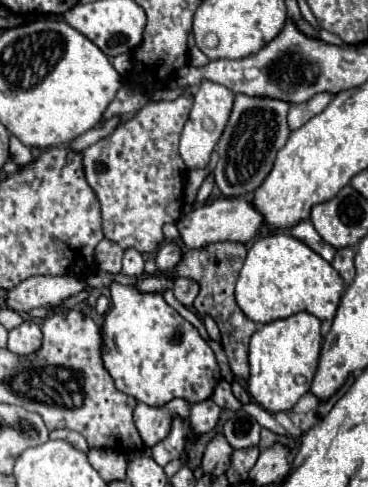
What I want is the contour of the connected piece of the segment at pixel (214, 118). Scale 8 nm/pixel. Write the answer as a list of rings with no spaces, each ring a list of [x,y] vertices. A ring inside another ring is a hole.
[[[205,80],[197,88],[193,108],[191,108],[189,120],[187,120],[185,128],[183,128],[181,142],[179,142],[179,154],[181,154],[187,170],[203,170],[203,168],[207,168],[209,156],[211,156],[211,152],[213,152],[213,148],[215,148],[215,144],[217,144],[219,136],[223,134],[225,124],[229,120],[233,100],[235,100],[235,94],[229,92],[229,88],[225,88],[221,84],[215,84],[215,82]]]

